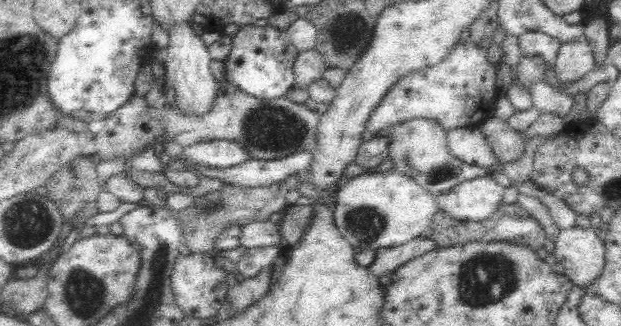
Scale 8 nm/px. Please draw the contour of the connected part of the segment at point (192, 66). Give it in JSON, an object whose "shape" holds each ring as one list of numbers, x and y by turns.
{"shape":[[179,22,168,29,169,45,166,47,162,62,166,81,173,83,177,110,185,116,204,116,212,110,214,101,219,95,220,81,209,70,211,56,199,36,193,34,189,22]]}

